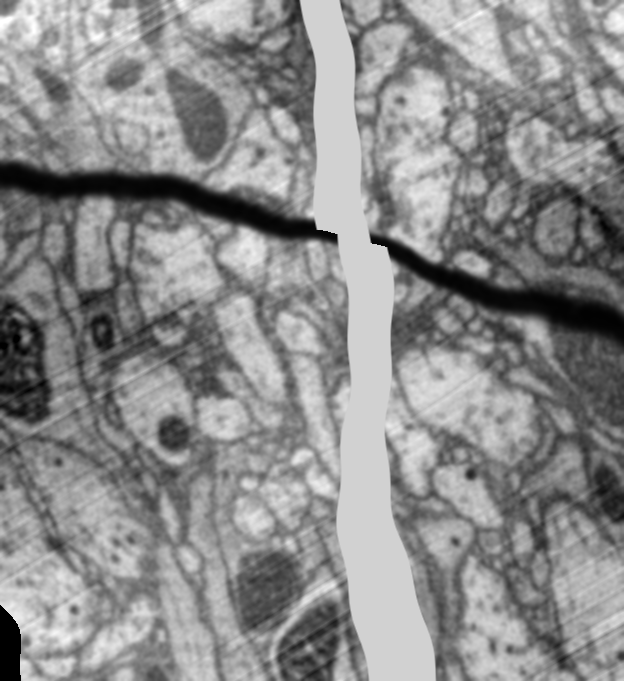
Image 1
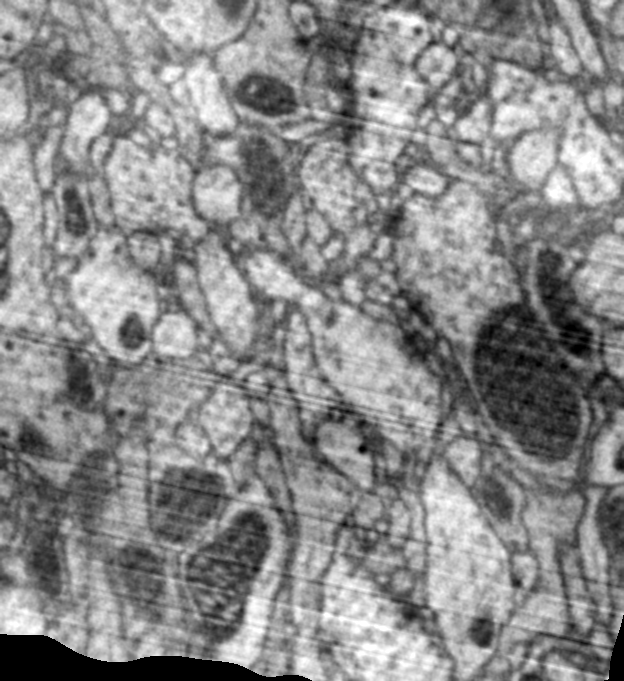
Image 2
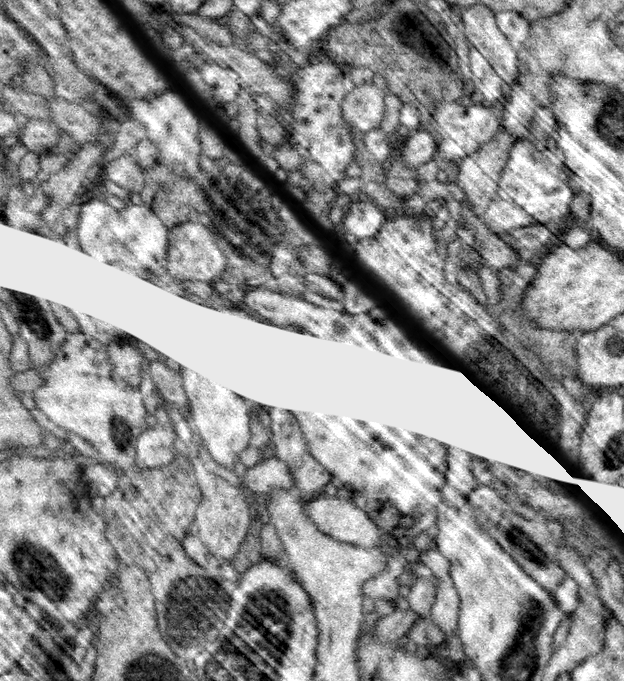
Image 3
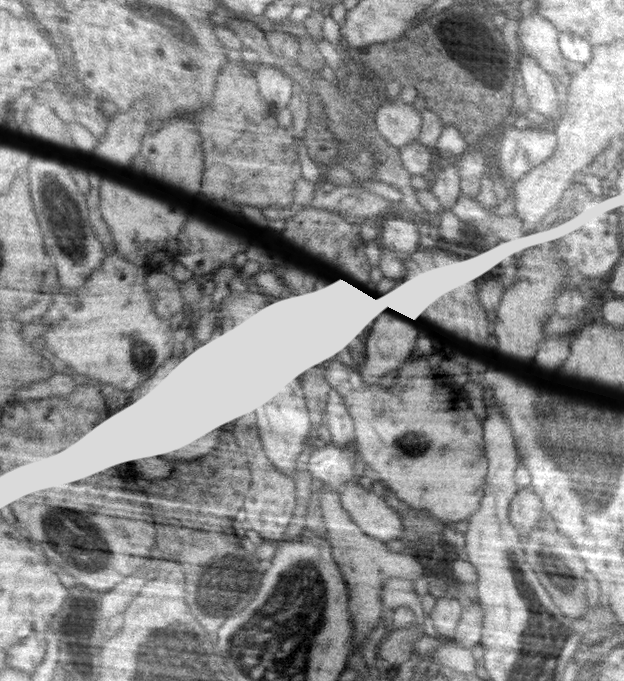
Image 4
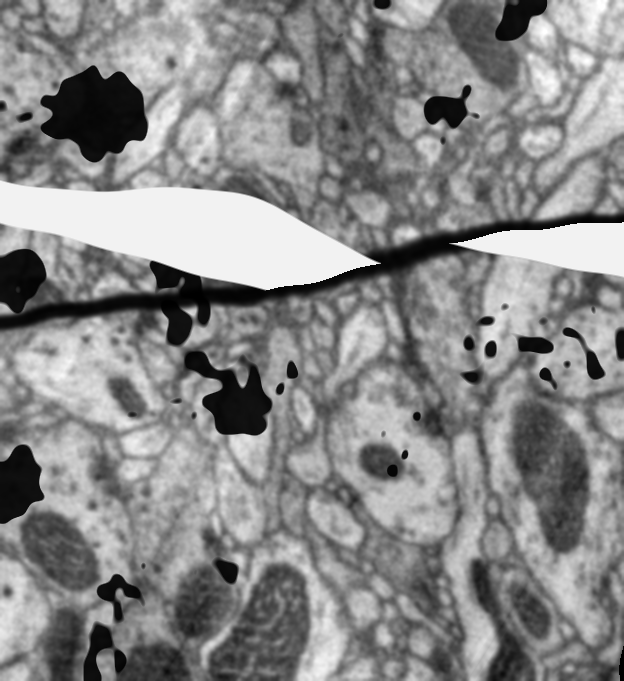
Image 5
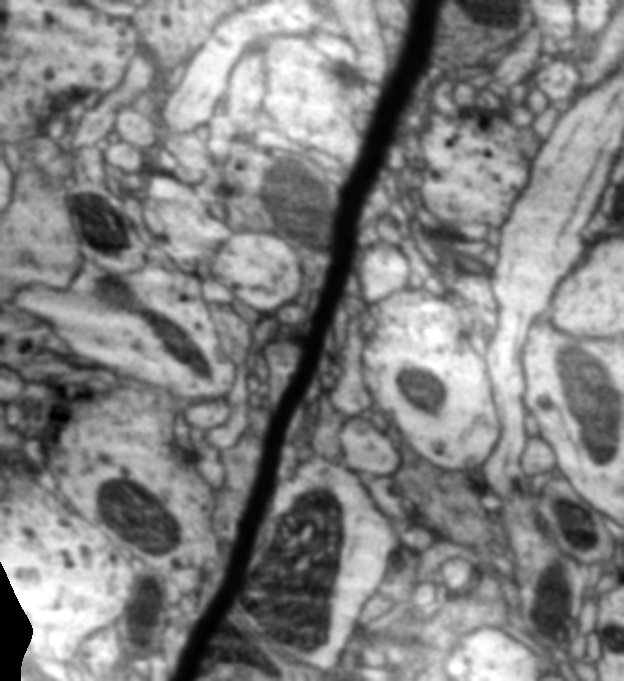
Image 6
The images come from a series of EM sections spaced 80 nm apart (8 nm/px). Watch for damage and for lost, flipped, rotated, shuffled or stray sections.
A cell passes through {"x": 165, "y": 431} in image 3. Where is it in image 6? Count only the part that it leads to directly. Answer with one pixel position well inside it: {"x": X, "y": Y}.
{"x": 205, "y": 416}

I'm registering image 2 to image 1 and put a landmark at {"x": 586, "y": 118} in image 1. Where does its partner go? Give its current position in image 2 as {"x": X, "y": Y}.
{"x": 563, "y": 74}

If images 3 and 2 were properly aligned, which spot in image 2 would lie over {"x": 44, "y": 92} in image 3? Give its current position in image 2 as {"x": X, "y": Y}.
{"x": 92, "y": 16}

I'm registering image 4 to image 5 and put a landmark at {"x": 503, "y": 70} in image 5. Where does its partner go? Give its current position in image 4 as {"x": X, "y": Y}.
{"x": 494, "y": 73}

